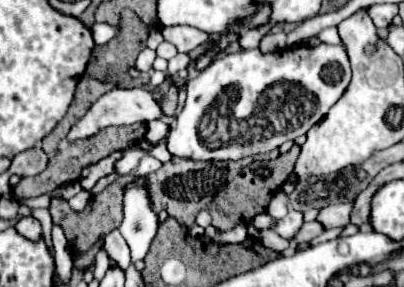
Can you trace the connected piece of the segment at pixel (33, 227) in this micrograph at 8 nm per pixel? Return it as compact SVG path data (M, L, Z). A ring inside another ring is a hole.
M22 217L18 223L16 223L16 231L20 235L24 235L26 239L38 239L42 235L42 229L40 229L40 223L38 219L34 217Z

